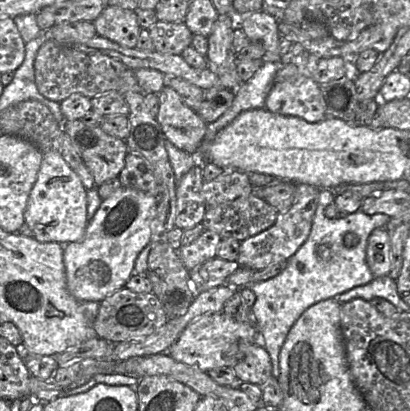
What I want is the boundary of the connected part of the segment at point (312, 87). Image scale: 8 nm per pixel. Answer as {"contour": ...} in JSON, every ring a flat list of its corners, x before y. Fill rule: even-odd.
{"contour":[[307,76,275,83,265,98,264,107,274,114,297,117,313,124,327,117,320,85]]}

